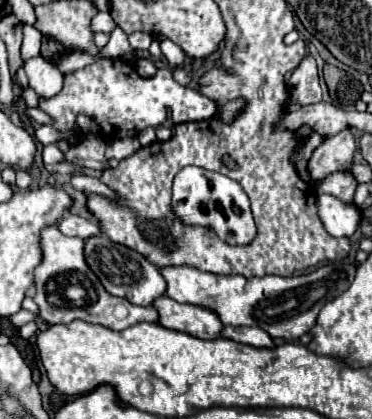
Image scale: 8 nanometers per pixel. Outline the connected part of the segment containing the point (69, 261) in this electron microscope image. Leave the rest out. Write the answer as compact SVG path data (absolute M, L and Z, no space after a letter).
M55 226L41 230L41 252L43 260L35 268L35 304L39 306L39 316L47 324L69 324L79 318L91 324L101 324L111 330L125 330L139 322L157 322L157 312L153 306L133 306L125 298L111 296L97 276L89 270L84 256L84 240L61 234Z

